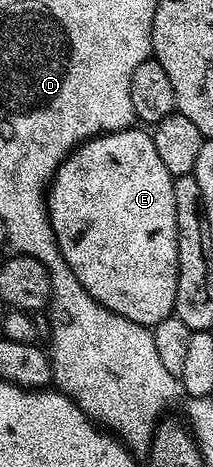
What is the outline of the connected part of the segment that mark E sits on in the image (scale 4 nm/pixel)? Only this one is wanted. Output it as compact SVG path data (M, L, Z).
M143 127L105 132L103 136L84 141L60 163L47 189L46 203L62 258L90 298L122 318L145 326L173 315L178 290L174 177L162 166L151 135Z

